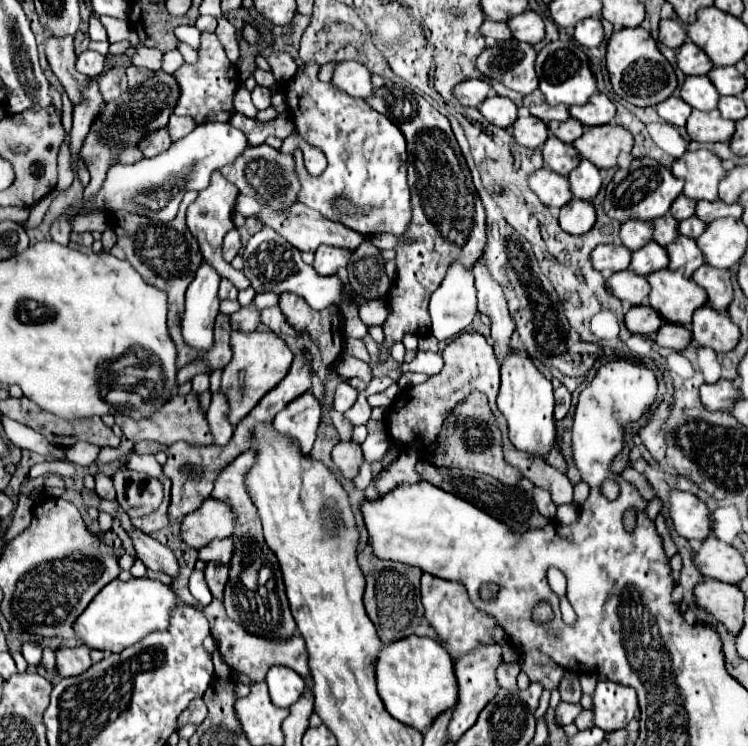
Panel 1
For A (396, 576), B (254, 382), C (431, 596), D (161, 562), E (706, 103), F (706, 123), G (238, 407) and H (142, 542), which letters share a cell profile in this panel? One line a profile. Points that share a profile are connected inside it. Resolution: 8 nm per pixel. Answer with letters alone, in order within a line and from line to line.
A
B G
C
D H
E
F

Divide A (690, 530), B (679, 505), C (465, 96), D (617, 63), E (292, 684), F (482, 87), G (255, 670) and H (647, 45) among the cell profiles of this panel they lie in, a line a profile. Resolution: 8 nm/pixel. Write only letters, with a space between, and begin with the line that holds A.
A B
C F
D H
E
G

